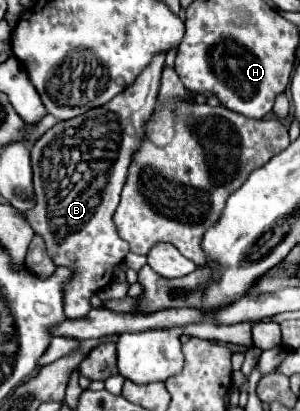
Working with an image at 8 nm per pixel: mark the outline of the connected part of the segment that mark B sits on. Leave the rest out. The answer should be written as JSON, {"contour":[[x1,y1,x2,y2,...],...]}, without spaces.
{"contour":[[157,55,149,69,145,69,133,85,129,85,125,91,121,91,113,101,89,109,89,113,83,113,81,117,73,117,69,121,59,121,53,125,45,135,41,135,33,149,31,149,31,165,33,165,33,183,35,183,35,195,37,205,29,211,25,211,25,219,33,227,35,233,39,233,45,239,47,253,53,259,55,265,65,265,75,271,73,281,65,289,65,315,67,319,81,319,89,313,91,297,107,287,113,277,113,267,129,253,129,245,117,235,117,229,111,221,117,205,119,195,125,183,127,167,131,161,131,155,139,149,145,121,149,119,159,91,161,71,163,71,165,55]]}

